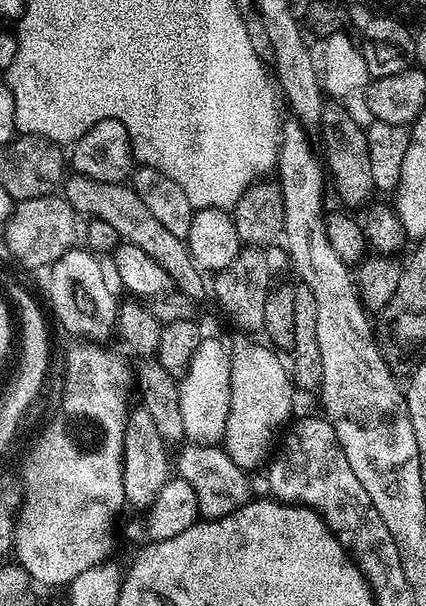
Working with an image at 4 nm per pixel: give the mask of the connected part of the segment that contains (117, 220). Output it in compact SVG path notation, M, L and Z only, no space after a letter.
M77 173L69 174L62 185L62 196L70 204L77 216L100 220L110 224L114 231L118 232L120 239L125 244L130 244L142 249L156 263L161 264L162 269L170 275L173 286L184 296L198 301L206 291L203 272L189 255L187 242L170 233L165 226L150 212L150 207L143 203L136 190L127 184L121 183L102 184L100 181Z

